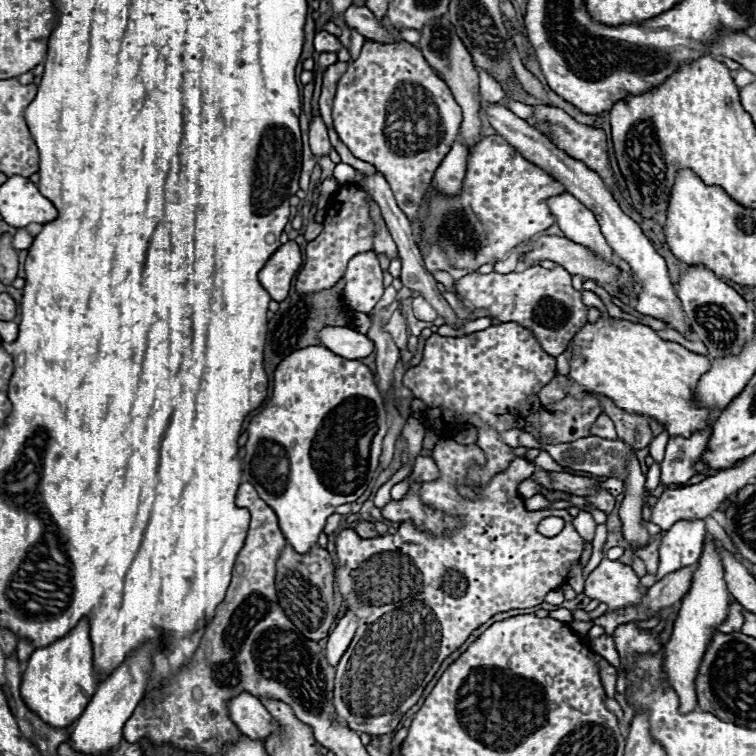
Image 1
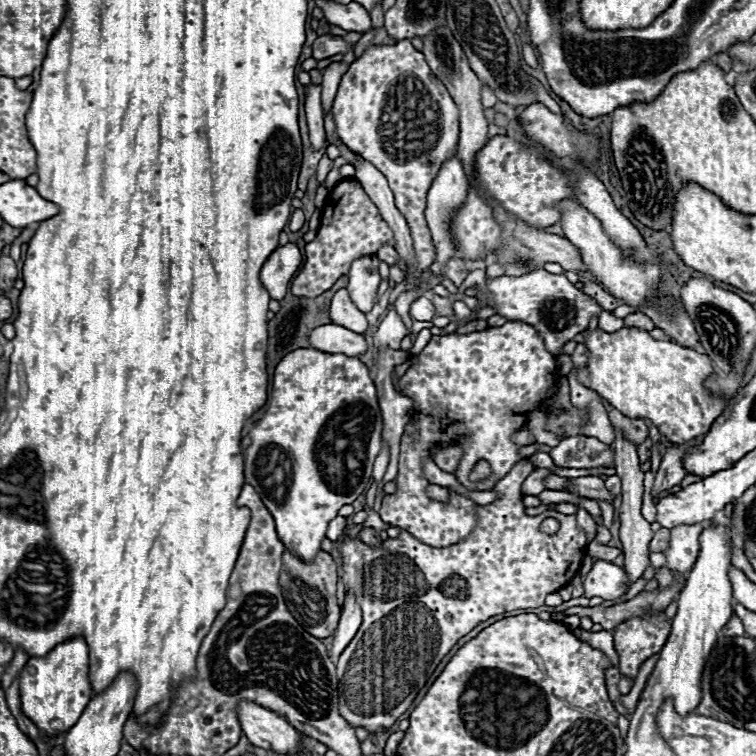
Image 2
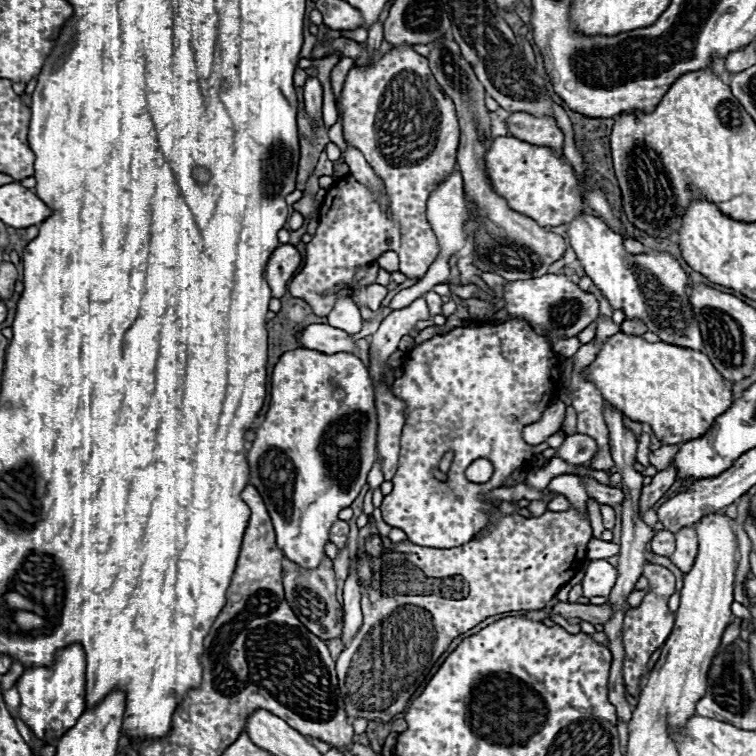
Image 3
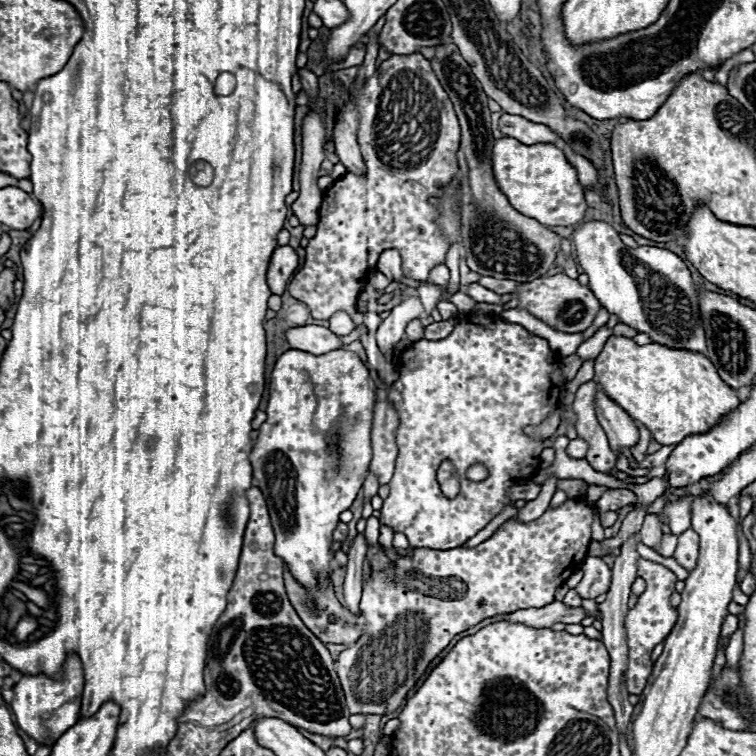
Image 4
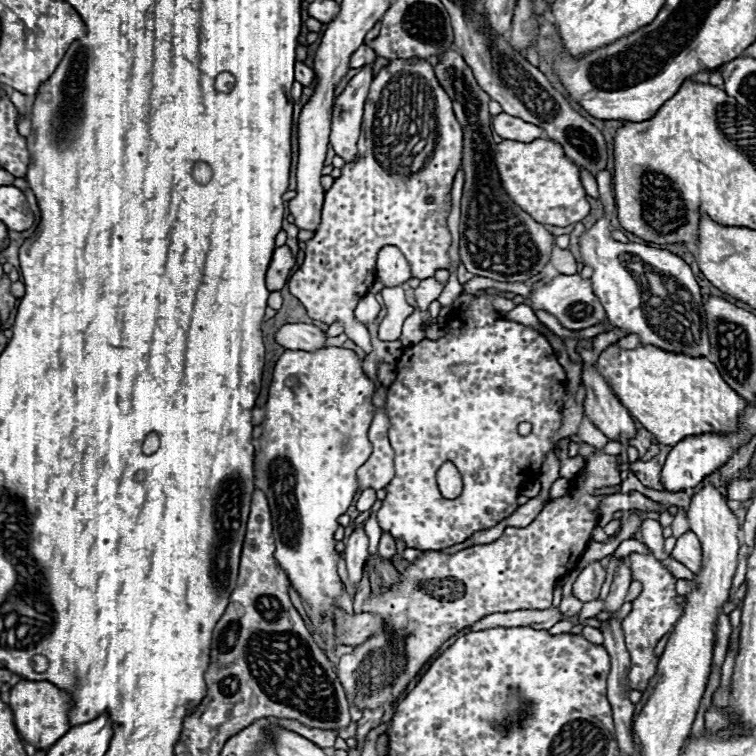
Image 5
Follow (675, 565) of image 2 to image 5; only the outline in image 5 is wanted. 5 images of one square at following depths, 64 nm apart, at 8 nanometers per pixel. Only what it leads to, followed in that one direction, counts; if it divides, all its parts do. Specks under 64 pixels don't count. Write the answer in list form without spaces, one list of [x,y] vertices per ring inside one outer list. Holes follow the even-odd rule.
[[[694,532],[682,534],[670,556],[674,560],[682,562],[688,570],[692,570],[696,574],[700,570],[700,558],[702,558],[702,550],[700,550],[700,542],[698,542],[696,534]]]

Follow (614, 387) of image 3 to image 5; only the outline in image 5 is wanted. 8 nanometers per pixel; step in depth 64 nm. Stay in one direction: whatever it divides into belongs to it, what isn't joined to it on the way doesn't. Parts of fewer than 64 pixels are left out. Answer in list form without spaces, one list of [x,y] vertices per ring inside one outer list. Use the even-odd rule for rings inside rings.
[[[614,342],[600,354],[596,368],[630,416],[652,432],[658,444],[674,446],[686,436],[738,430],[738,416],[746,402],[720,378],[716,366],[706,358],[674,354],[656,346],[624,350]]]

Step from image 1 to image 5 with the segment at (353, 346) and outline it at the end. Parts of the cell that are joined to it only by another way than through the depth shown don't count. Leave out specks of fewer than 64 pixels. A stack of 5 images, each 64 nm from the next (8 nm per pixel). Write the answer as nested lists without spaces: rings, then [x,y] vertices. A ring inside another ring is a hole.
[[[286,324],[276,334],[276,342],[286,350],[316,352],[328,346],[326,340],[328,340],[328,334],[314,324]]]

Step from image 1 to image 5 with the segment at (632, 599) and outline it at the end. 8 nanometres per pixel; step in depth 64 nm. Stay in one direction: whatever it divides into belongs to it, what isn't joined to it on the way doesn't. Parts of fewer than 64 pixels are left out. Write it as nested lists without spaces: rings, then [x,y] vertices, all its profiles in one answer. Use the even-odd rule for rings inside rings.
[[[596,560],[596,562],[590,562],[578,576],[578,580],[574,582],[574,596],[580,598],[582,602],[590,602],[590,600],[596,600],[598,594],[600,594],[600,588],[606,580],[606,570],[604,566]]]

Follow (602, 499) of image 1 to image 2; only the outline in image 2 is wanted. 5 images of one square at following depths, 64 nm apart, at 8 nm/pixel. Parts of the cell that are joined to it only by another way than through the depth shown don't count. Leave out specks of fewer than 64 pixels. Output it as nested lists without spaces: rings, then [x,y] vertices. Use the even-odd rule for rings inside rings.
[[[599,500],[598,501],[599,507],[601,509],[602,518],[603,518],[603,525],[610,529],[610,526],[613,523],[613,518],[614,518],[614,507],[612,503]]]

